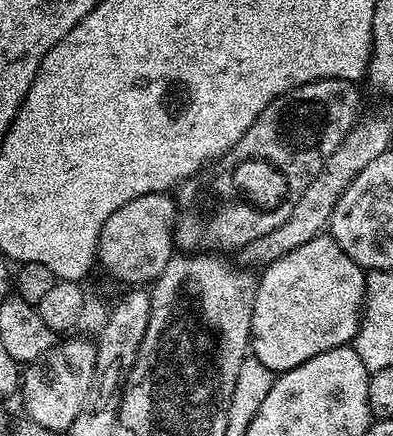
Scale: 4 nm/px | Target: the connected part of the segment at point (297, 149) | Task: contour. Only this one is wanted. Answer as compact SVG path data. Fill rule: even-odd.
M315 80L297 88L291 88L286 94L282 94L268 103L262 110L262 114L258 114L258 118L252 123L250 130L246 130L244 137L225 156L220 157L219 160L215 161L214 166L207 170L195 172L189 180L183 181L175 189L174 199L178 213L174 229L175 247L184 254L199 254L201 252L220 254L228 250L224 248L233 248L233 250L245 248L247 244L254 242L254 238L262 238L262 234L270 234L270 230L282 226L282 222L286 222L288 214L294 210L298 198L302 198L302 190L306 190L306 186L310 186L310 182L314 182L314 174L318 174L318 170L322 170L326 158L330 158L330 154L334 154L334 150L338 150L342 138L346 138L348 131L356 124L358 119L356 111L360 108L360 92L356 88L359 87L351 80Z

